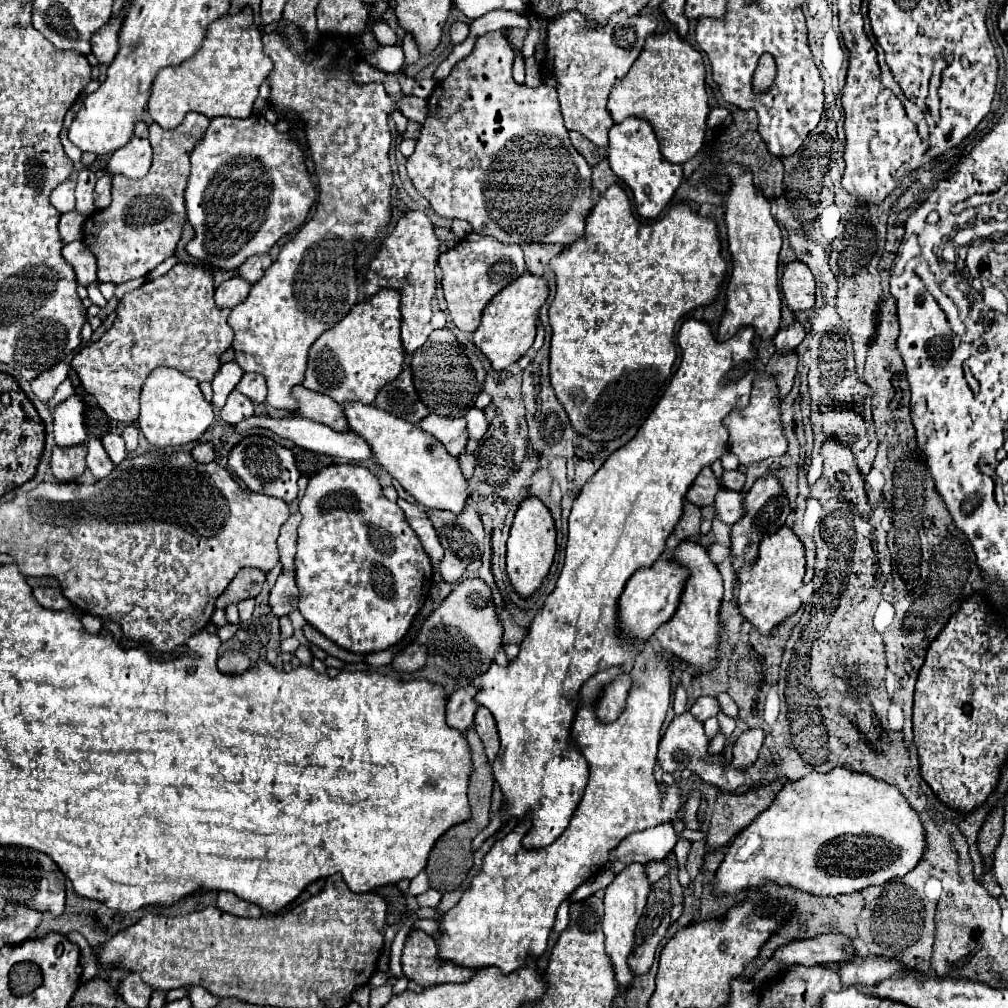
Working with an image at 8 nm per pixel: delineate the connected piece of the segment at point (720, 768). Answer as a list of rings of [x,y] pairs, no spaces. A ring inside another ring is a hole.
[[[682,713],[678,717],[672,719],[672,723],[668,725],[660,747],[658,747],[658,759],[662,765],[662,771],[682,771],[682,769],[690,769],[692,773],[696,773],[700,779],[704,779],[708,785],[718,787],[720,791],[732,793],[738,791],[740,787],[748,789],[748,787],[762,787],[768,783],[778,781],[778,765],[776,763],[766,763],[764,767],[758,767],[758,763],[752,763],[748,767],[738,767],[732,761],[728,761],[722,753],[710,755],[708,751],[710,747],[710,737],[704,731],[704,723],[698,721],[692,713]]]

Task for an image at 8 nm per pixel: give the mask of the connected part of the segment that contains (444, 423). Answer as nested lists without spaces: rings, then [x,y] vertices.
[[[432,413],[418,425],[430,435],[434,435],[442,445],[446,445],[452,457],[458,457],[460,451],[468,443],[468,431],[466,431],[464,417],[442,417],[442,415]]]

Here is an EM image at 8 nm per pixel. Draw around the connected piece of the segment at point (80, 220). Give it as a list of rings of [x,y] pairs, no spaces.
[[[76,209],[72,213],[64,213],[60,217],[60,235],[62,235],[62,241],[64,243],[70,243],[70,241],[76,241],[76,239],[82,239],[82,227],[84,227],[84,221],[86,221],[86,215],[78,213]]]

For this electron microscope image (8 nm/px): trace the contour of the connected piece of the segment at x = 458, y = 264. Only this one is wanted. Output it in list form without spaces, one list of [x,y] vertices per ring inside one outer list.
[[[470,233],[454,249],[440,255],[440,269],[444,273],[442,287],[452,321],[460,331],[476,331],[490,299],[516,281],[526,271],[526,265],[520,245],[502,245],[494,237]]]

